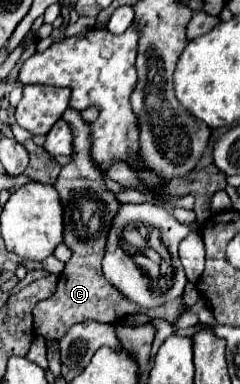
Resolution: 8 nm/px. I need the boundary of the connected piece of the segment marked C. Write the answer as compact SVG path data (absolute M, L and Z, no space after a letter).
M66 108L62 118L72 126L74 148L72 148L70 162L62 166L62 172L54 186L64 206L64 244L74 254L70 262L66 264L64 272L58 276L56 292L50 298L38 302L32 310L34 330L46 338L46 344L54 344L56 340L60 340L66 334L66 330L78 322L96 320L104 324L114 324L138 312L138 306L122 298L120 290L116 290L102 276L102 256L104 256L104 246L106 246L106 234L110 230L110 224L120 204L116 202L114 194L104 186L102 172L96 170L90 158L90 152L88 152L90 150L90 124L86 124L80 112L72 108Z

